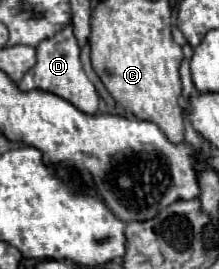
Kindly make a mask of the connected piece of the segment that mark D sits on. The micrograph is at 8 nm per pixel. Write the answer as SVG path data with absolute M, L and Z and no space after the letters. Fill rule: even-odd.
M71 25L65 27L55 37L41 41L41 45L37 45L35 49L37 49L37 63L19 81L19 89L21 91L43 89L43 91L55 93L55 95L71 101L83 113L97 113L97 109L99 109L99 95L97 95L93 83L87 79L87 75L85 75L85 71L81 67L79 47L77 47L77 39L73 35L73 27Z

